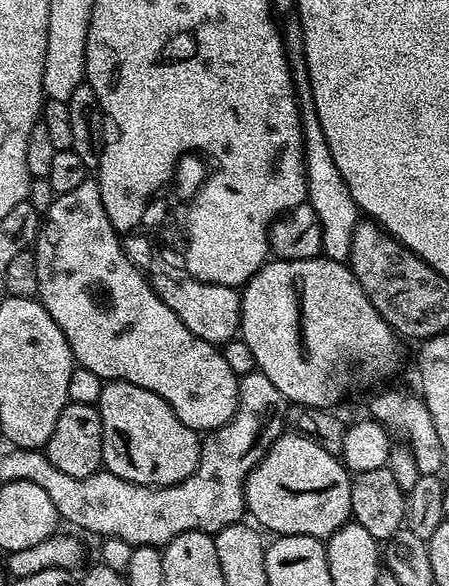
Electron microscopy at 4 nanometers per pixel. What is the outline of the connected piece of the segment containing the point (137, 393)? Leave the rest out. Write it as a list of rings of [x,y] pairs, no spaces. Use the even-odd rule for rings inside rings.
[[[110,380],[102,383],[95,407],[103,426],[101,463],[104,471],[115,474],[127,482],[145,484],[148,488],[166,488],[183,482],[197,468],[201,457],[202,437],[194,428],[181,421],[175,410],[171,410],[171,406],[159,394],[126,380]]]

